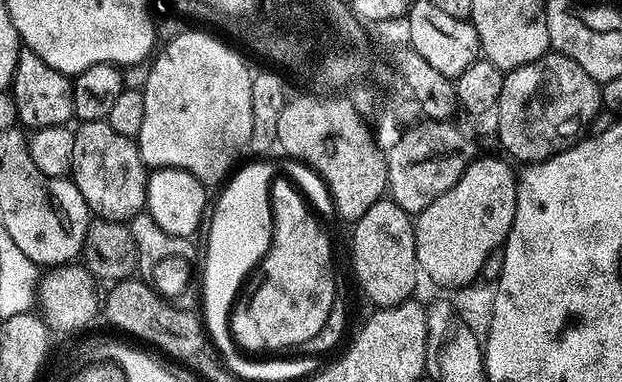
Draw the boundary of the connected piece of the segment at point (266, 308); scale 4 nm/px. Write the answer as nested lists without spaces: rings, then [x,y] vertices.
[[[282,177],[276,178],[271,184],[271,247],[263,256],[262,271],[263,280],[256,285],[255,292],[247,300],[244,298],[236,302],[231,312],[232,336],[247,353],[279,353],[282,347],[298,348],[300,343],[316,335],[321,325],[325,325],[337,295],[335,275],[331,272],[331,239],[315,220],[314,213],[307,208],[302,193]]]

